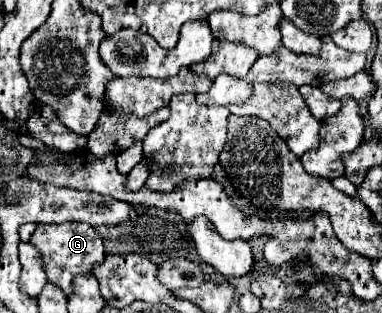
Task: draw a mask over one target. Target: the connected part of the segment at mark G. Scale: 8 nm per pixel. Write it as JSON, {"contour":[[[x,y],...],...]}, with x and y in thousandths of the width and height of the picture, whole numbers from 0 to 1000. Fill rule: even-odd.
{"contour":[[[178,709],[178,716],[99,716],[94,741],[79,760],[79,780],[89,780],[105,799],[110,818],[110,856],[126,882],[126,901],[147,920],[157,920],[173,946],[188,939],[188,901],[194,882],[236,882],[241,856],[262,837],[272,837],[272,786],[262,748],[236,716],[209,709]]]}

